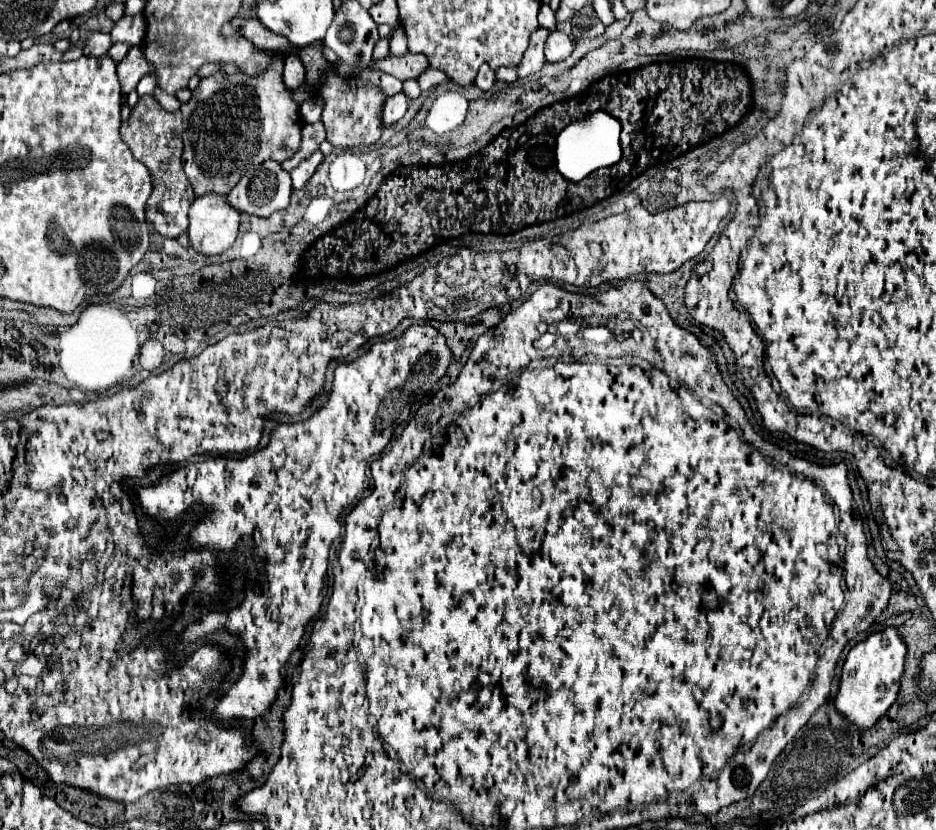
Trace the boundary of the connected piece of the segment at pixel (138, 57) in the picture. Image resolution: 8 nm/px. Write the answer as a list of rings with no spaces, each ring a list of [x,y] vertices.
[[[134,45],[128,55],[118,63],[118,79],[124,93],[136,89],[138,81],[148,73],[148,63],[144,63],[144,53],[140,51],[142,45]]]

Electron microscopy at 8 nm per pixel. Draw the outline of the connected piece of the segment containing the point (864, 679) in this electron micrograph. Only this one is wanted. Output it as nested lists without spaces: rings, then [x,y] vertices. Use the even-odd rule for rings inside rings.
[[[894,627],[872,633],[868,639],[856,643],[842,665],[838,693],[834,695],[836,711],[846,717],[856,731],[868,731],[880,717],[886,715],[890,705],[896,701],[898,685],[906,661],[906,645]]]

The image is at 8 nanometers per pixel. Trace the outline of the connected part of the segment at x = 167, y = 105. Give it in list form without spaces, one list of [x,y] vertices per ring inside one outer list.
[[[155,88],[154,90],[154,96],[156,97],[157,101],[161,104],[161,106],[170,112],[179,110],[182,105],[182,103],[176,97],[170,96],[157,88]]]

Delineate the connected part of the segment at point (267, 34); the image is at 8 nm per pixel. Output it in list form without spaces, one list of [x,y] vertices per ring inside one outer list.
[[[250,17],[250,19],[244,19],[242,25],[240,25],[240,31],[238,31],[242,37],[246,37],[248,41],[252,41],[256,47],[260,49],[282,49],[286,53],[290,53],[288,49],[288,41],[272,31],[268,31],[256,17]]]

